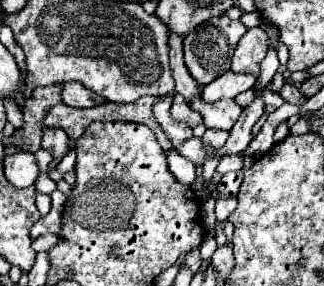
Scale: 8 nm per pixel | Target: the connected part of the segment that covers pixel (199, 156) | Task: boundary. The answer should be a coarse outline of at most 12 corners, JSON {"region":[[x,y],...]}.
{"region":[[200,137],[188,139],[178,153],[196,167],[226,157],[222,147],[210,149]]}

